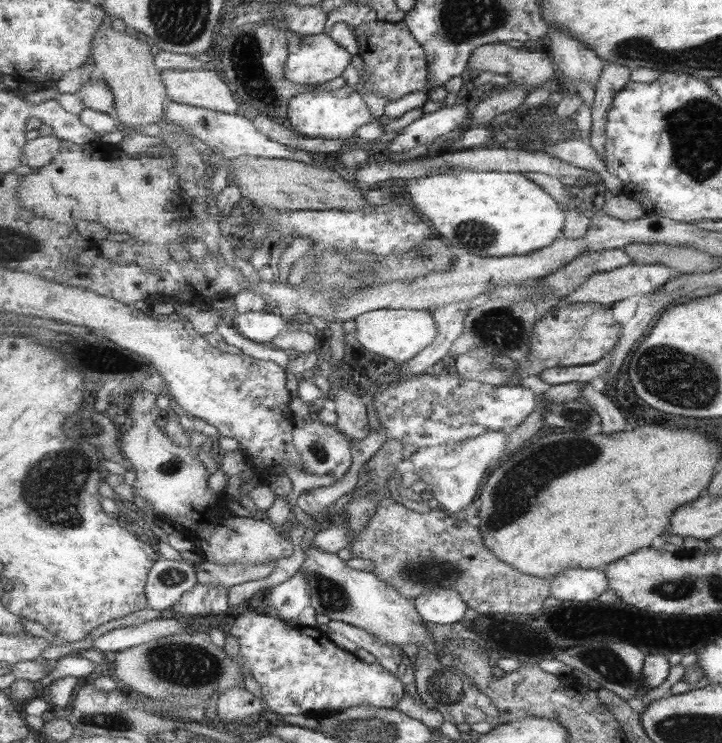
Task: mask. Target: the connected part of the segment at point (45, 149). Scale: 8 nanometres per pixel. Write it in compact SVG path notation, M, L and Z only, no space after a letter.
M52 134L30 140L22 150L20 158L22 164L35 169L51 164L60 153L61 143L62 139Z

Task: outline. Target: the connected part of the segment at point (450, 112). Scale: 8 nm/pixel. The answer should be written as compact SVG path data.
M448 102L438 111L423 114L416 121L407 125L388 143L392 153L407 152L421 144L432 144L445 138L451 130L457 130L470 117L467 105L454 105Z

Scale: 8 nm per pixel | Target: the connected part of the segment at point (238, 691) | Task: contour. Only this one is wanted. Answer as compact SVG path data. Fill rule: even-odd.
M236 686L232 690L220 693L216 702L217 717L222 724L232 724L251 714L263 710L263 704L249 690L243 686Z

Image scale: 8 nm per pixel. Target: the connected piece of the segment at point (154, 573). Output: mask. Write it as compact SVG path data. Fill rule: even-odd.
M159 558L148 576L146 596L149 607L170 611L183 594L198 583L197 567L182 559Z

